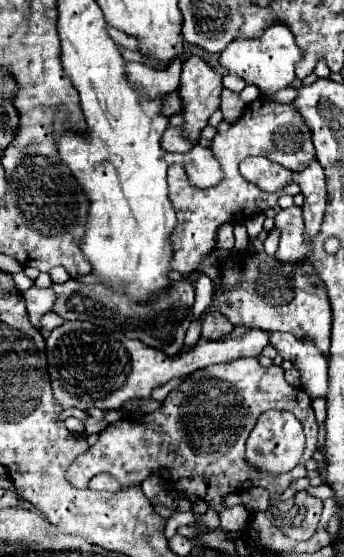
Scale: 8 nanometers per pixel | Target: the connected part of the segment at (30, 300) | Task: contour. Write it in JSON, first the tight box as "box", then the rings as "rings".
{"box":[23,287,55,327],"rings":[[[31,287],[31,289],[29,289],[29,291],[25,291],[23,295],[25,295],[25,299],[27,299],[27,311],[29,311],[31,323],[33,323],[35,327],[39,327],[39,325],[37,325],[37,321],[41,319],[41,315],[43,315],[43,313],[51,311],[53,301],[55,301],[55,293],[53,293],[53,289],[51,289],[51,287],[49,287],[49,289]]]}

